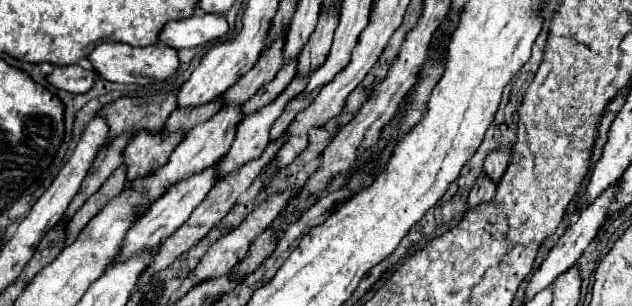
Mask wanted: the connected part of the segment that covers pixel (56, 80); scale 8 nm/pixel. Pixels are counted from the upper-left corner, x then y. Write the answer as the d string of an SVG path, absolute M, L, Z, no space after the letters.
M82 65L54 67L54 71L46 75L46 81L52 87L68 91L68 93L86 93L94 87L94 71L84 69Z

